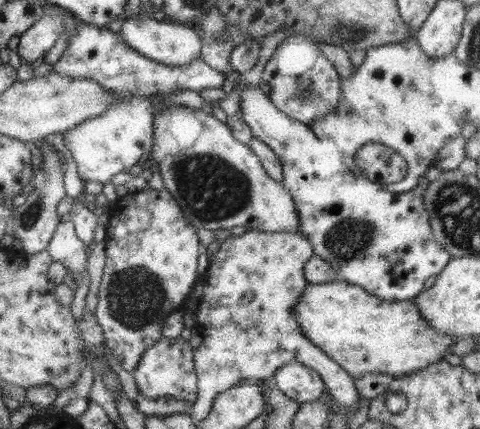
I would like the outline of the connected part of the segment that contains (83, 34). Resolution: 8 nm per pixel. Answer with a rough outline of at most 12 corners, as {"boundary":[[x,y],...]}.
{"boundary":[[84,23],[53,72],[118,99],[63,134],[80,178],[104,185],[151,151],[154,97],[222,88]]}

